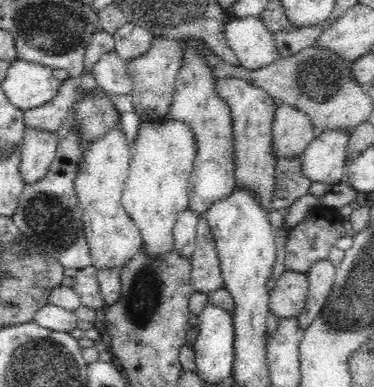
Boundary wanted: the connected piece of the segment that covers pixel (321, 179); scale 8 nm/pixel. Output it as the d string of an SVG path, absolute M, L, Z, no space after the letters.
M326 130L316 136L301 156L302 174L317 183L345 181L344 168L349 159L351 132Z

